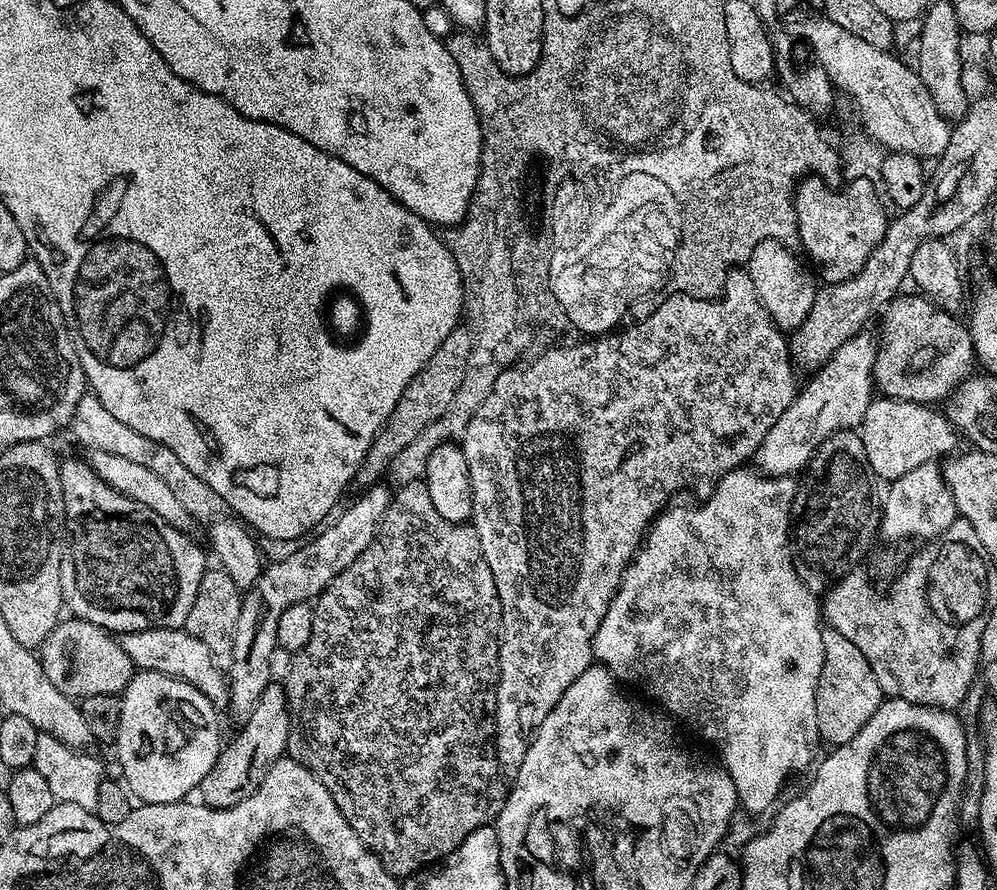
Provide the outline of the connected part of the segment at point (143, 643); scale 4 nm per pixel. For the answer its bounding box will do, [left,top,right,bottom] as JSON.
[119,628,228,710]

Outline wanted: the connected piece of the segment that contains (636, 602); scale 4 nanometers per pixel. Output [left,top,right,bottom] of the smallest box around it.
[592,466,822,812]

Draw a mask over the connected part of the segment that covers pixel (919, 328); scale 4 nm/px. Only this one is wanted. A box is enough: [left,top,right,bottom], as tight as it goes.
[872,294,978,406]

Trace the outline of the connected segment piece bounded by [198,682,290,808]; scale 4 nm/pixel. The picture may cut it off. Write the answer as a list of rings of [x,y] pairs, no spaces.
[[[271,682],[266,686],[249,720],[241,723],[238,730],[240,733],[221,747],[220,757],[214,762],[210,774],[206,774],[200,783],[199,799],[210,808],[229,808],[254,794],[268,773],[268,767],[287,753],[290,714],[283,683]]]

